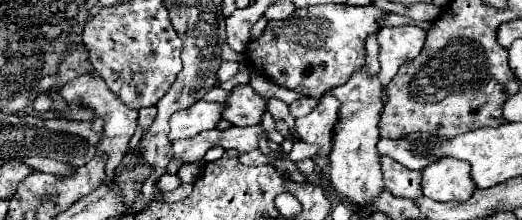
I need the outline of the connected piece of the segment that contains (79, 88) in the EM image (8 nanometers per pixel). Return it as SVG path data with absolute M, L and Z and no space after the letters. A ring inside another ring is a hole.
M81 75L81 77L75 77L71 83L63 85L59 89L61 97L67 101L67 103L73 103L73 105L81 105L81 107L89 107L97 117L101 117L105 121L103 125L103 137L99 139L99 145L97 145L97 153L99 155L105 155L107 161L105 161L105 173L107 173L107 179L105 179L105 185L111 185L113 181L113 175L115 175L115 169L119 167L121 159L125 157L127 153L127 143L129 139L133 137L135 129L137 129L137 111L123 105L123 101L119 101L119 97L115 97L115 93L111 93L103 81L103 77L99 75Z

